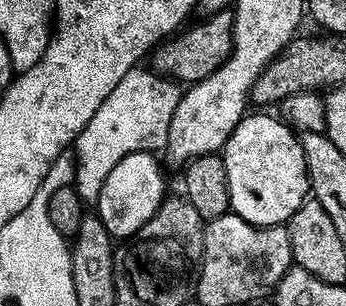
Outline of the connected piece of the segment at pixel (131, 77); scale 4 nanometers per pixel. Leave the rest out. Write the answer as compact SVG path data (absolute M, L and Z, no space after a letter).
M136 66L120 77L120 85L104 97L104 105L92 113L92 121L84 125L72 144L75 162L72 186L84 201L97 200L100 189L104 189L104 181L108 181L108 173L112 173L116 161L128 157L128 153L158 153L165 148L168 125L172 125L172 113L176 113L176 105L182 100L183 88L177 82L144 68Z

